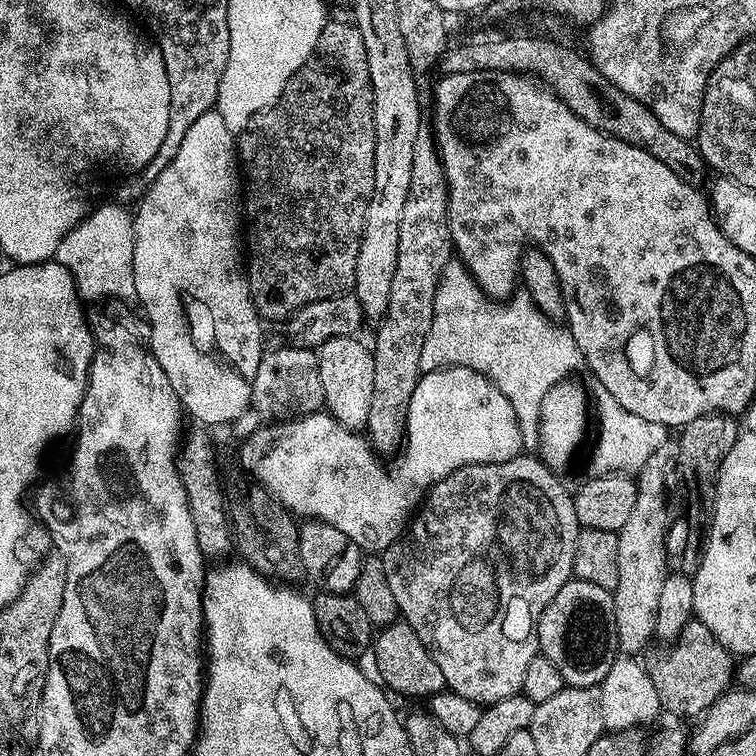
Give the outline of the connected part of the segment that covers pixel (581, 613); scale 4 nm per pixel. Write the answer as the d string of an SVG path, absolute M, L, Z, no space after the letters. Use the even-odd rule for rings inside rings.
M568 580L540 616L536 638L539 651L558 666L565 685L573 688L603 685L618 659L615 595L602 586L594 586L594 582Z

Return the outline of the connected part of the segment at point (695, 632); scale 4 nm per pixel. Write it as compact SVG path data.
M695 618L689 619L669 648L672 649L668 652L668 660L662 661L660 669L654 672L656 689L660 695L660 707L665 713L673 712L676 716L699 717L719 696L725 695L729 691L728 683L734 680L733 657L728 649L722 647L718 642L718 638L714 638L712 631L701 620Z

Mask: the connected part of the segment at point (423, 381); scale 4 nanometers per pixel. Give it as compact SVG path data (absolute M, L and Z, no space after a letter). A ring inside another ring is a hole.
M437 367L435 370L429 371L425 371L421 375L409 406L409 410L412 412L412 440L416 440L416 444L412 444L412 452L404 452L404 472L384 471L382 459L378 458L377 453L369 447L365 437L363 435L360 437L360 434L345 428L335 416L324 410L311 412L309 416L303 418L276 422L271 426L264 426L268 428L260 428L257 432L250 433L245 438L244 445L240 448L240 464L250 475L254 476L252 478L265 485L272 496L292 514L300 518L315 518L323 520L325 524L333 524L338 530L342 530L344 534L350 537L360 549L368 551L369 548L372 551L369 553L380 554L383 548L390 547L399 536L401 539L405 535L406 529L417 511L417 507L412 505L412 500L417 500L416 496L421 500L424 499L425 496L420 493L420 488L424 488L424 484L428 484L428 476L436 476L436 472L440 472L440 468L444 468L444 464L448 464L448 460L444 460L444 456L452 456L452 460L468 460L468 456L472 456L472 460L476 460L479 464L497 464L498 462L513 460L515 456L521 455L523 449L520 447L524 444L525 429L521 428L518 422L516 411L510 402L510 398L506 398L506 394L502 394L502 390L498 390L496 383L483 376L478 370L470 370L469 368ZM464 416L468 416L468 420L472 420L472 424L464 424ZM464 436L472 436L472 444L464 444Z

